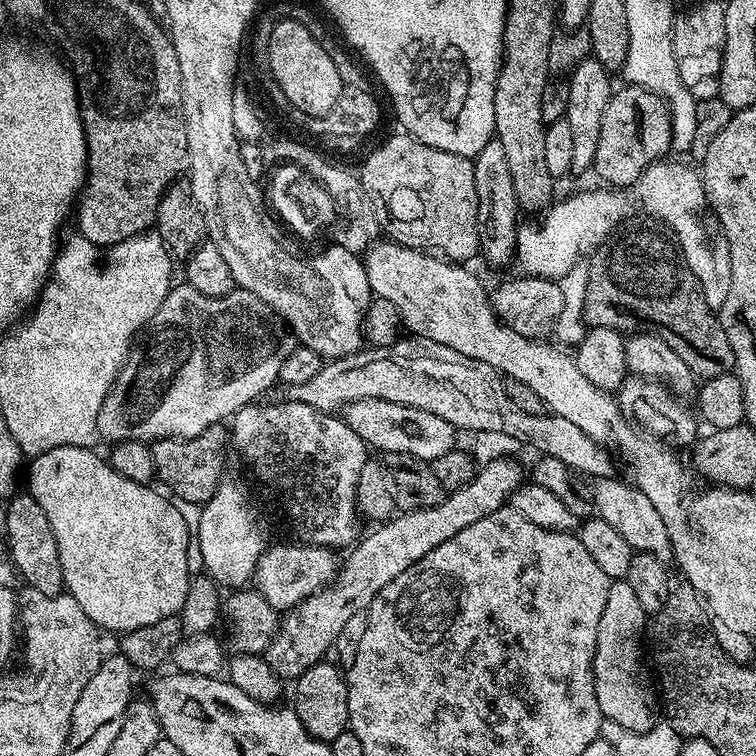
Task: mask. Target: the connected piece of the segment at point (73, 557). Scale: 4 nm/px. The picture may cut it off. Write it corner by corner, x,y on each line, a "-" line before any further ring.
58,446
54,450
46,450
42,454
31,457
26,468
26,480
27,476
27,491
36,499
38,506
42,506
46,519
50,521
50,530
54,530
54,542
58,542
58,558
62,562
62,574
67,595
73,596
78,602
78,606
82,606
82,610
86,610
86,614
95,622
97,628
105,633
123,634
138,630
142,626
150,626
154,622
162,622
162,618
179,613
182,602
186,602
186,590
190,579
190,571
188,572
190,520
188,524
187,518
175,508
177,505
167,495
159,496
154,490
155,487
130,482
130,478
122,478
122,474
115,472
101,453
99,456
92,448
79,448
78,446

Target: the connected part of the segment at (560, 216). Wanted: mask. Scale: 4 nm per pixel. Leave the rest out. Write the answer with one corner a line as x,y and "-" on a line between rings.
604,190
608,192
576,192
565,200
557,199
543,213
537,224
521,223
517,230
515,263
520,263
519,271
526,276
547,276
549,278
561,278
572,268
581,263
580,252
591,254
609,239
612,228
616,228
624,220
628,212
628,192
624,190

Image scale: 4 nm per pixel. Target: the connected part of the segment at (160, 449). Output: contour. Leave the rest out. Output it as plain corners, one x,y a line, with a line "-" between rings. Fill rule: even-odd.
221,422
202,430
202,434
194,438
153,440
150,447
156,480
164,483
169,488
167,491
177,501
185,500
188,504
202,506
210,498
214,498
214,490
218,490
218,486
225,479
224,459
228,452
230,456
230,428
227,423

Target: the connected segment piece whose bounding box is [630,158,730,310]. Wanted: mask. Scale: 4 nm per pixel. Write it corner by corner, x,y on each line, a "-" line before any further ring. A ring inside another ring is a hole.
672,159
657,160
637,178
630,188
632,200
642,211
668,223
667,231
674,237
689,270
698,278
706,302
712,309
718,310
722,302
726,302
726,293
730,290
728,239
710,215
701,173
697,169
695,172
691,163
679,164

